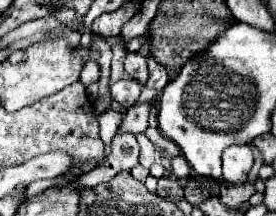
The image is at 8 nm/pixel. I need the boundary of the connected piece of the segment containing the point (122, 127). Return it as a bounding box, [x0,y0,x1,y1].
[117,102,151,136]

